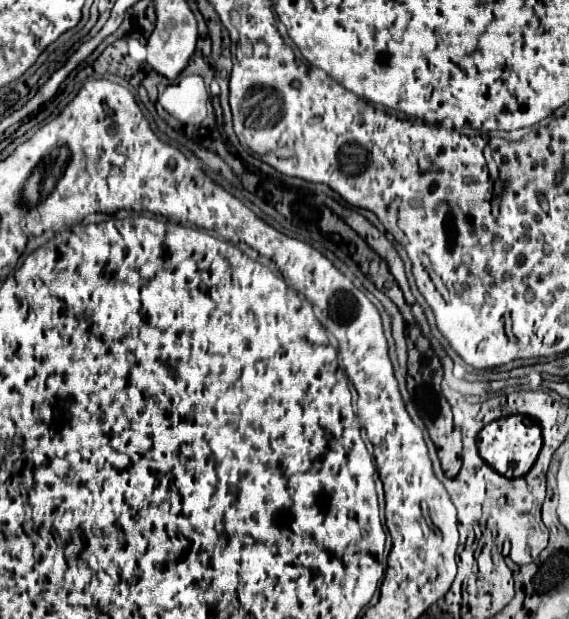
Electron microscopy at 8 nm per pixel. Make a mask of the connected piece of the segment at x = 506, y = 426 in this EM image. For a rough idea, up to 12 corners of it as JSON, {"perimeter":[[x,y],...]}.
{"perimeter":[[525,415],[481,429],[481,459],[505,477],[525,475],[541,451]]}

